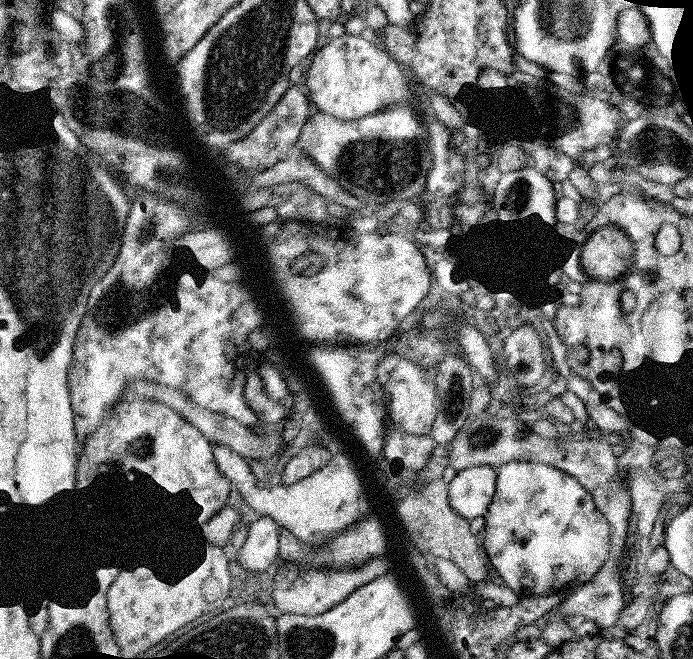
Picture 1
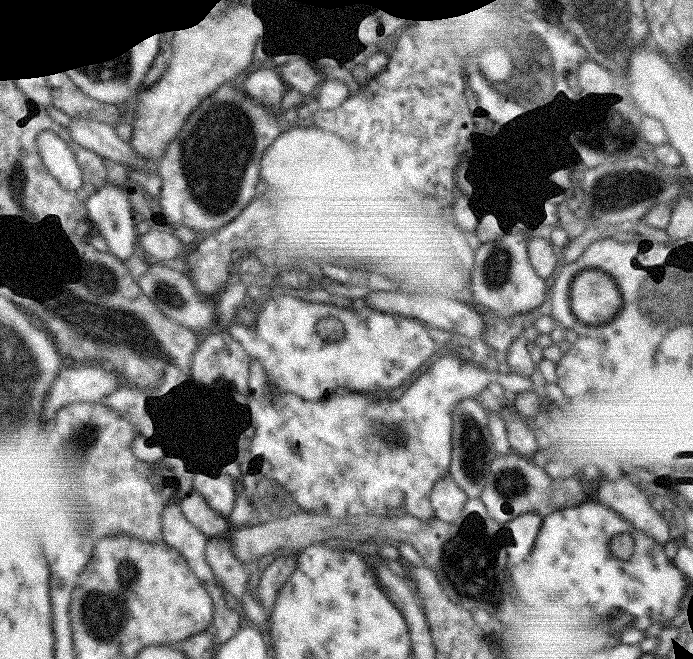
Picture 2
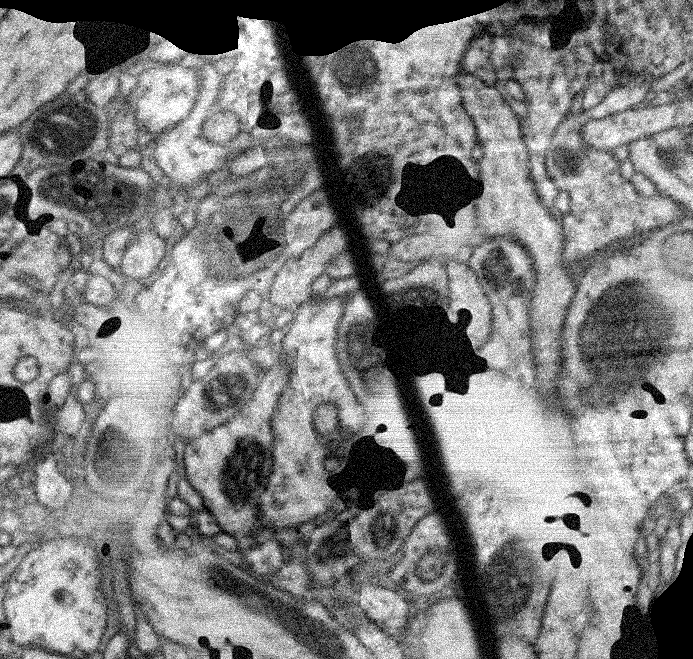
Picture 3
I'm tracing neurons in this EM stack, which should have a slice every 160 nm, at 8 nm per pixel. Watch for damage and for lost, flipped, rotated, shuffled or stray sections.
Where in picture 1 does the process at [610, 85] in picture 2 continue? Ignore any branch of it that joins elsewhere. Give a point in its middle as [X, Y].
[634, 27]

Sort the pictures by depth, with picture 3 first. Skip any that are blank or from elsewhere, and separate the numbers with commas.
3, 1, 2

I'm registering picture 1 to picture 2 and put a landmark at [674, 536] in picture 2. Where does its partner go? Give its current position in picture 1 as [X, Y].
[640, 508]

